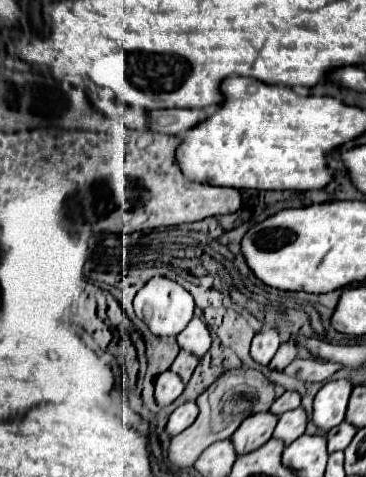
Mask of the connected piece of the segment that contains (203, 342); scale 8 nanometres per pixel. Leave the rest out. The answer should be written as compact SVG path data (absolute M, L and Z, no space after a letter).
M193 317L189 325L177 335L177 343L179 347L195 353L197 357L203 357L211 347L211 335L207 325L199 317Z

